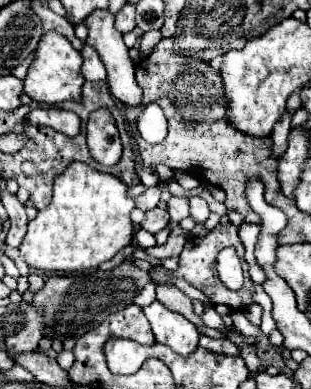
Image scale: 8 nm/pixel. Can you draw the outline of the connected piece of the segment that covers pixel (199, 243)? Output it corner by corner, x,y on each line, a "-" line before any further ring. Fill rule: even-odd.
220,224
218,228
214,228
214,230
212,230
210,234
206,234
204,238
188,238
188,242
184,244
184,250
182,250
182,254
180,254
180,266
178,266
178,270
171,272
171,275
173,275
174,278
182,278
182,280
190,282
194,288
198,288
200,292
204,292
206,298
210,298
214,304
226,304
226,306
230,306
232,310
244,310
246,306
250,306
250,304
254,302
254,298
252,298
254,284
252,284
250,278
248,278
248,264
246,264
246,260
244,260
244,246
242,246
242,242
240,242
240,238
238,238
238,228
236,228
234,224
226,224
226,226
-
226,246
234,246
236,252
238,252
238,256
240,256
240,262
242,262
242,270
244,270
246,282
244,282
244,286
242,286
240,290
228,290
228,288
220,282
218,272
216,272
216,256
218,256
218,252
220,252
222,248
226,248

